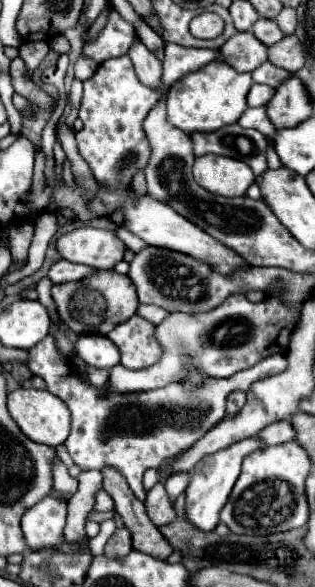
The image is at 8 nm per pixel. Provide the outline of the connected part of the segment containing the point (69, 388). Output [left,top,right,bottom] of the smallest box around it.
[25,334,287,500]

